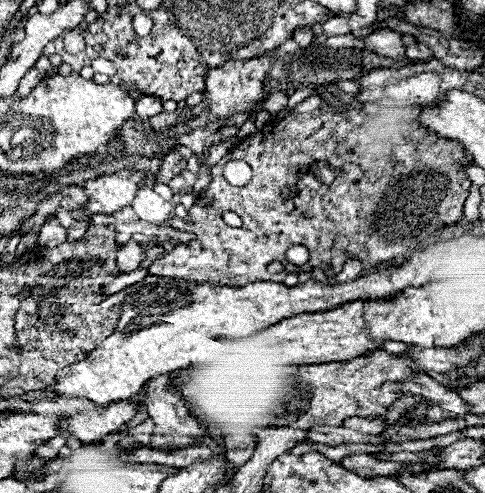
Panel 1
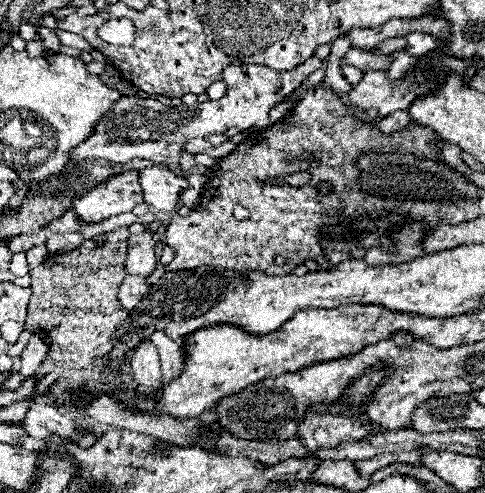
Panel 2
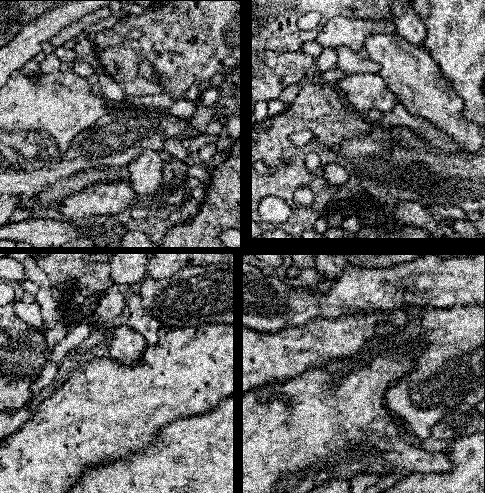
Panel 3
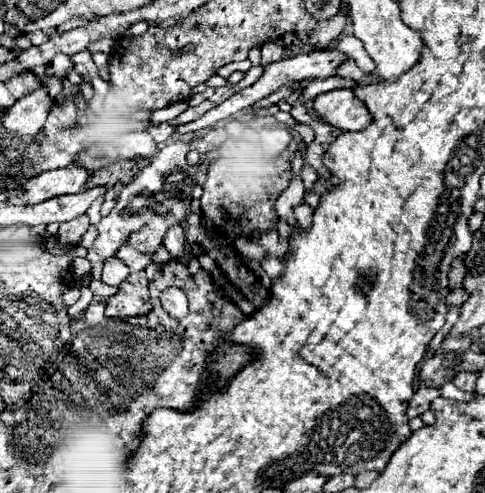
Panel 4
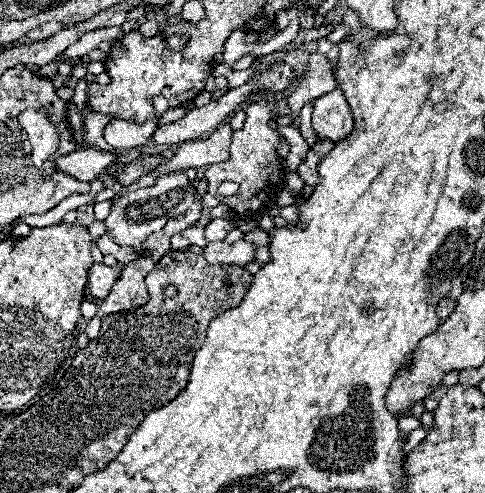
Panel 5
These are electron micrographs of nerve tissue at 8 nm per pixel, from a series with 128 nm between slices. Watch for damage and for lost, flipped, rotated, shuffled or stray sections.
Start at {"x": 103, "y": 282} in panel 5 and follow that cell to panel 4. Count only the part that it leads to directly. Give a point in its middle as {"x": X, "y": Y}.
{"x": 116, "y": 270}

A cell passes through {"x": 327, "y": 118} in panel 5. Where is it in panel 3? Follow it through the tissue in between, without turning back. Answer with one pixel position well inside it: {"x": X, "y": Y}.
{"x": 368, "y": 92}

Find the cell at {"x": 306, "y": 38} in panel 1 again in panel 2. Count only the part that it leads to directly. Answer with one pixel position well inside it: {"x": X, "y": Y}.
{"x": 144, "y": 128}

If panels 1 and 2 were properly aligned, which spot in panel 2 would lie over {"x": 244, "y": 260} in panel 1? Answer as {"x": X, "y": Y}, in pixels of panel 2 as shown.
{"x": 253, "y": 258}

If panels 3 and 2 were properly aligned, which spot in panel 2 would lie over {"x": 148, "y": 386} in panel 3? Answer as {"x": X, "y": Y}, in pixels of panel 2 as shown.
{"x": 155, "y": 381}

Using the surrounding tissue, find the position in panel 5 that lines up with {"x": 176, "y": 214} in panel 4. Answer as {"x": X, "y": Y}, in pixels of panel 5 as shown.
{"x": 181, "y": 219}

